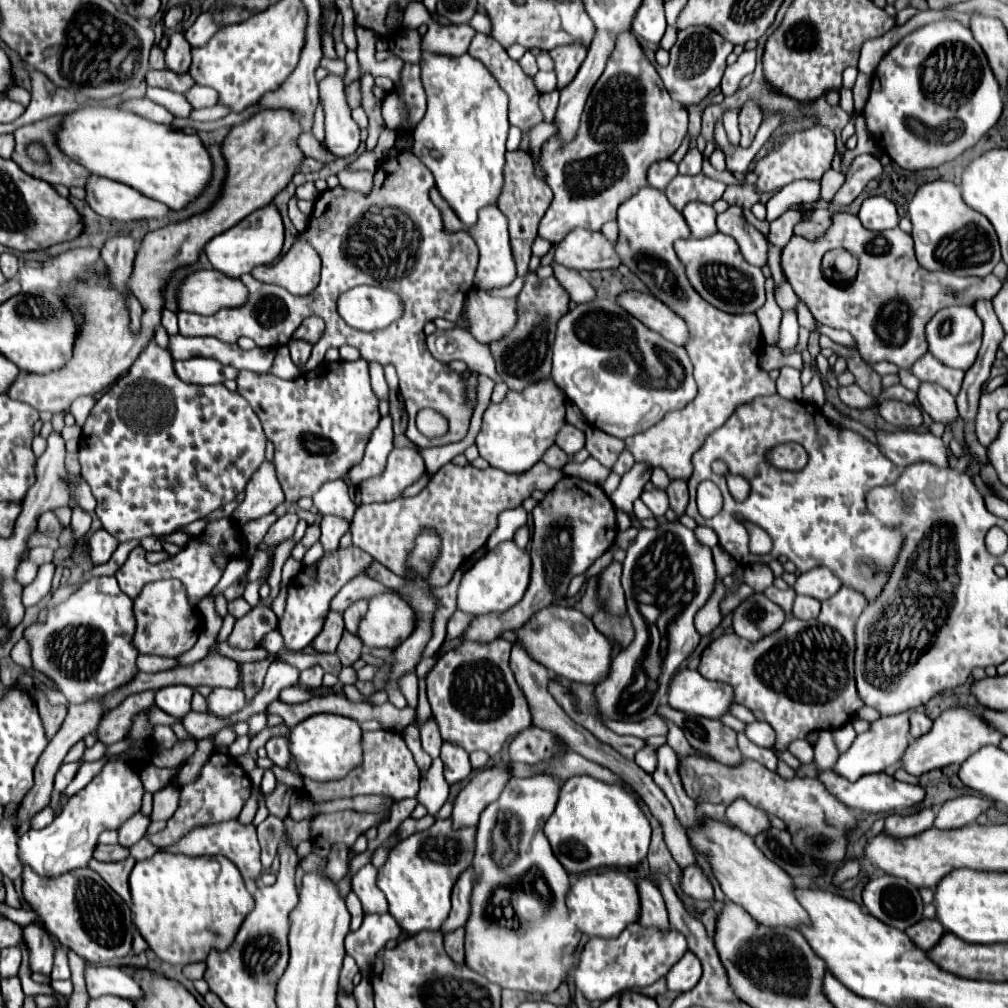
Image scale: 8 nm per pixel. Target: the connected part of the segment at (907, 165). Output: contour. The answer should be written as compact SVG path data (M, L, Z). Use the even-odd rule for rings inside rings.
M938 21L912 31L882 57L872 75L870 97L862 115L872 141L880 145L882 139L882 149L894 163L908 171L920 171L954 161L966 149L974 147L986 135L986 131L996 125L1000 113L1000 85L988 65L982 47L972 37L972 31L956 21Z

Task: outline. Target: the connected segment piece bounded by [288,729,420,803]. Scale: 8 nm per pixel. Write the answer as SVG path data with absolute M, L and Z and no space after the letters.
M378 729L378 731L368 731L364 733L364 761L358 765L354 771L350 771L344 779L340 781L328 781L328 783L318 783L312 779L306 779L298 773L294 759L288 763L288 771L298 775L302 779L304 791L310 797L312 803L324 803L332 799L342 799L342 797L356 797L356 795L388 795L394 797L396 801L406 799L406 797L416 797L418 795L418 785L420 785L420 769L406 747L402 735Z

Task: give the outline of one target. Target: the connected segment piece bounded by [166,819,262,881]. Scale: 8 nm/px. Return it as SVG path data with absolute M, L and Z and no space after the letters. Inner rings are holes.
M236 819L228 823L212 823L208 827L196 827L192 833L188 833L186 839L180 839L176 845L168 847L166 851L170 853L186 853L190 856L203 855L223 855L228 858L242 873L246 881L258 879L262 873L262 864L260 860L261 847L257 837L256 827L254 825L242 825Z

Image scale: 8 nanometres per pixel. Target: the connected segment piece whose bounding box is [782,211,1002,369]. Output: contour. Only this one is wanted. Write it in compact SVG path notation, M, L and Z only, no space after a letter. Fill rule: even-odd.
M834 211L830 227L814 241L792 235L782 249L782 269L796 295L806 303L818 323L834 329L846 329L854 337L864 361L890 361L900 369L910 369L916 359L928 351L924 327L934 313L950 305L974 307L980 299L992 299L1002 287L1002 281L994 275L976 279L928 271L916 261L912 237L900 227L868 231L862 227L858 215L844 211ZM838 247L850 251L860 261L858 275L844 285L828 283L820 267L822 255Z

